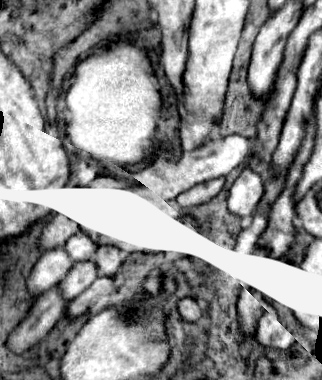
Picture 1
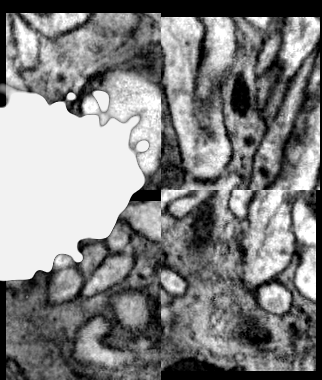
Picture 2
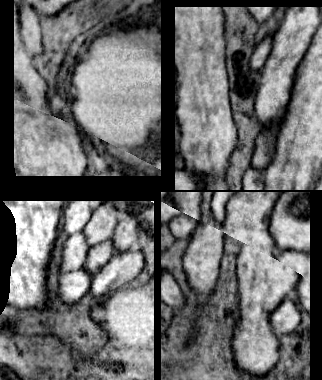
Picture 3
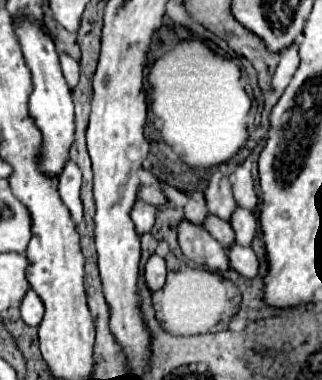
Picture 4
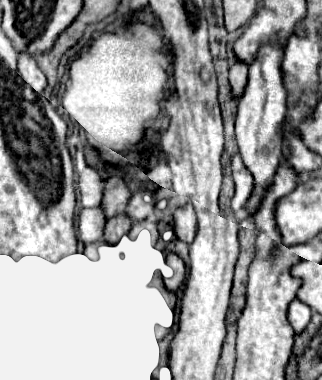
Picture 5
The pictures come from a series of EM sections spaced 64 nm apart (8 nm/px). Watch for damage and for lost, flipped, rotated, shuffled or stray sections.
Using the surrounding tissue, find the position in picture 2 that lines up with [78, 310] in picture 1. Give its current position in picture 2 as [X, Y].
[80, 299]

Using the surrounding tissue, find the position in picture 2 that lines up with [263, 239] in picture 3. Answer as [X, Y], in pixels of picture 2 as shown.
[282, 234]

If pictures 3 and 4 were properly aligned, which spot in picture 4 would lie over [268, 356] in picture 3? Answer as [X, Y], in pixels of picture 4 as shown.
[52, 347]

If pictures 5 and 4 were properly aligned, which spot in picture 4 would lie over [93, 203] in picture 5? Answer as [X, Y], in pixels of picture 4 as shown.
[237, 197]

